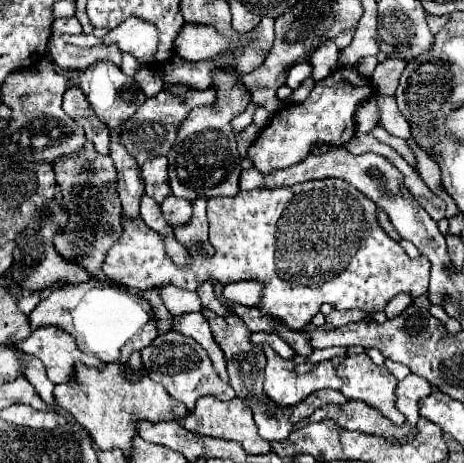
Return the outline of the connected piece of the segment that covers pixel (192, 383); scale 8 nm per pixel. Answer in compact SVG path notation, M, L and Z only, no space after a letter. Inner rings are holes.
M167 331L167 335L159 335L149 347L141 351L141 357L149 377L161 383L169 391L169 395L181 401L189 411L205 395L213 395L221 401L235 399L235 391L231 389L231 385L219 383L219 379L215 379L215 369L211 367L211 359L207 359L203 347L199 347L199 343L195 343L193 339L179 335L177 331Z

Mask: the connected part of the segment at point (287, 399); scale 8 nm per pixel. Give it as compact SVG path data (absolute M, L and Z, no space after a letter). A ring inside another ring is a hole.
M269 345L263 347L267 357L265 367L265 395L279 407L295 407L319 389L341 389L343 381L337 377L331 361L321 361L313 371L295 375L295 363L279 357Z

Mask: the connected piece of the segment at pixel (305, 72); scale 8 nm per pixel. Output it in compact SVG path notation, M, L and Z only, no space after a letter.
M303 61L303 63L299 63L299 65L293 65L293 67L289 69L289 75L287 75L285 85L295 91L307 77L311 77L311 71L313 71L313 69L311 69L311 65L309 65L307 61Z

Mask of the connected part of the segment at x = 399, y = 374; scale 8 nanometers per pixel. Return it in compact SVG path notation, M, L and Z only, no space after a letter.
M391 359L385 361L385 367L387 367L399 381L411 373L411 369L407 369L403 363L395 363L395 361L391 361Z

